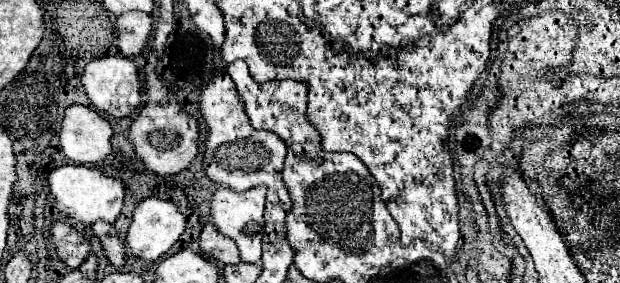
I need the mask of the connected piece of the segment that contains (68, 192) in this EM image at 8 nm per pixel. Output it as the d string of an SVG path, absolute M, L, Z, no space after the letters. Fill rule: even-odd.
M62 165L48 173L48 187L50 195L54 197L54 207L60 215L68 221L92 225L100 217L102 221L114 223L120 215L122 201L124 201L124 185L118 179L102 175L98 169L88 169L84 165Z

